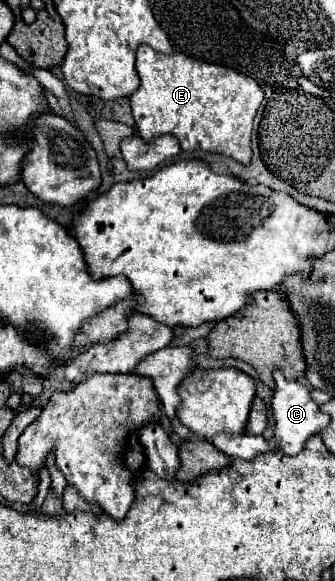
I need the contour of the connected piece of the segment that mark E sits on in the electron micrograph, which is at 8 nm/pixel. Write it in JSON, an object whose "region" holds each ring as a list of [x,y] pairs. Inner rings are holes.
{"region":[[[146,44],[138,46],[136,72],[140,76],[140,88],[130,96],[130,106],[132,106],[132,116],[136,120],[138,134],[146,142],[150,142],[162,134],[172,134],[180,140],[180,148],[186,152],[192,152],[192,150],[220,152],[224,156],[234,158],[240,164],[250,164],[252,120],[256,116],[258,106],[264,100],[264,92],[254,78],[244,76],[228,66],[208,64],[208,62],[188,58],[186,54],[180,54],[180,52],[158,54]]]}

